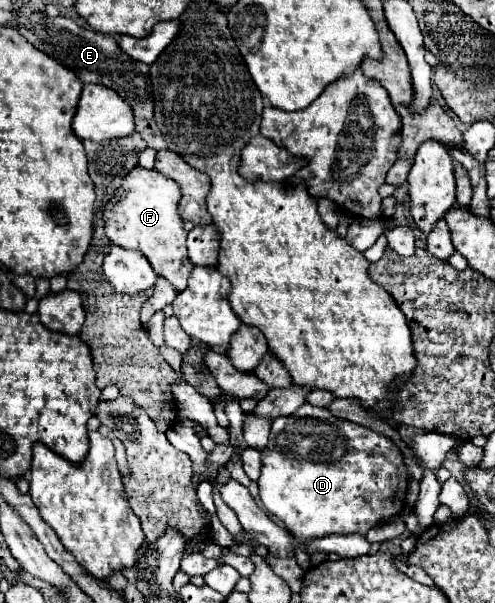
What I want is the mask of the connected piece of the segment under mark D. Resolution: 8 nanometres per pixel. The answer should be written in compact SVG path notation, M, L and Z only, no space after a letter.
M304 403L294 415L290 417L278 417L272 421L272 429L270 429L270 437L268 437L268 445L266 449L260 451L262 455L262 475L258 479L258 487L260 487L260 499L264 503L264 507L274 515L278 517L286 529L302 543L306 541L312 541L312 539L322 539L322 537L328 537L328 535L350 535L350 533L360 533L360 535L366 535L372 527L376 527L378 523L398 515L404 507L404 495L406 495L406 489L408 489L408 475L406 475L406 469L404 467L396 467L398 463L402 463L402 455L398 451L398 447L384 435L380 433L374 433L362 425L356 425L352 421L346 421L346 419L340 419L340 417L334 417L328 409L322 409L322 407L312 407L308 403Z

